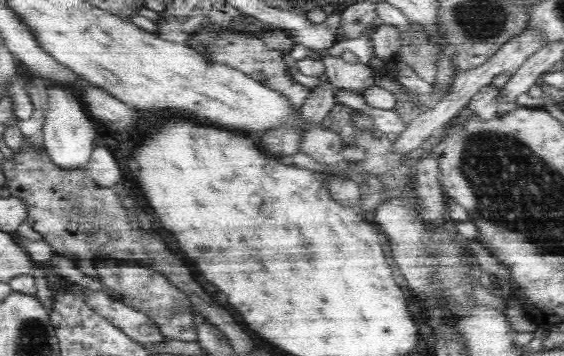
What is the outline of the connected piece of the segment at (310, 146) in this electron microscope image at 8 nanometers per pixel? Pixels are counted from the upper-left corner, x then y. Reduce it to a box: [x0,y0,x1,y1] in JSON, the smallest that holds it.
[299,126,346,165]

